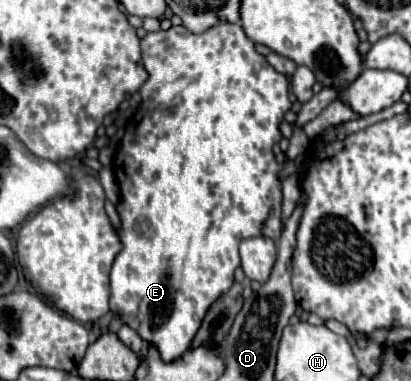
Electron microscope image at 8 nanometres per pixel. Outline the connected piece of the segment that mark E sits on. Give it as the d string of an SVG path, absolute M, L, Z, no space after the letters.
M240 23L232 25L214 25L212 29L194 35L186 27L170 27L168 31L156 31L148 33L142 41L142 61L148 71L148 81L140 87L142 95L142 105L134 113L134 117L128 121L126 133L122 137L120 149L116 151L114 159L114 175L120 185L120 203L118 203L118 213L122 219L122 229L118 231L122 239L122 251L116 255L112 271L110 271L110 285L112 285L112 295L110 295L110 311L114 317L118 317L124 325L132 327L142 341L148 345L154 345L160 351L160 359L164 363L178 361L184 351L188 351L188 345L192 343L192 337L200 329L200 323L220 293L226 293L232 283L234 283L234 271L240 267L240 255L238 255L238 245L246 237L256 237L256 235L270 235L270 239L278 239L282 231L282 221L280 221L280 207L282 207L282 191L280 191L280 179L278 179L278 163L274 159L272 147L282 139L280 135L280 121L284 119L284 113L290 109L290 99L288 99L288 79L286 75L278 73L264 55L258 55L254 51L254 43L246 37L244 29Z

